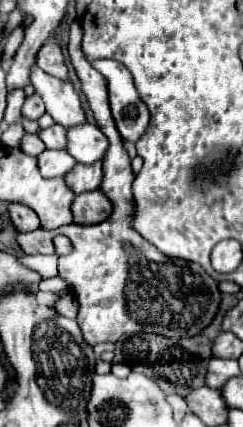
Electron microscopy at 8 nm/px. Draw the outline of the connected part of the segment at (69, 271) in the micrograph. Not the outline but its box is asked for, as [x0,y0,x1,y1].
[18,47,220,347]

